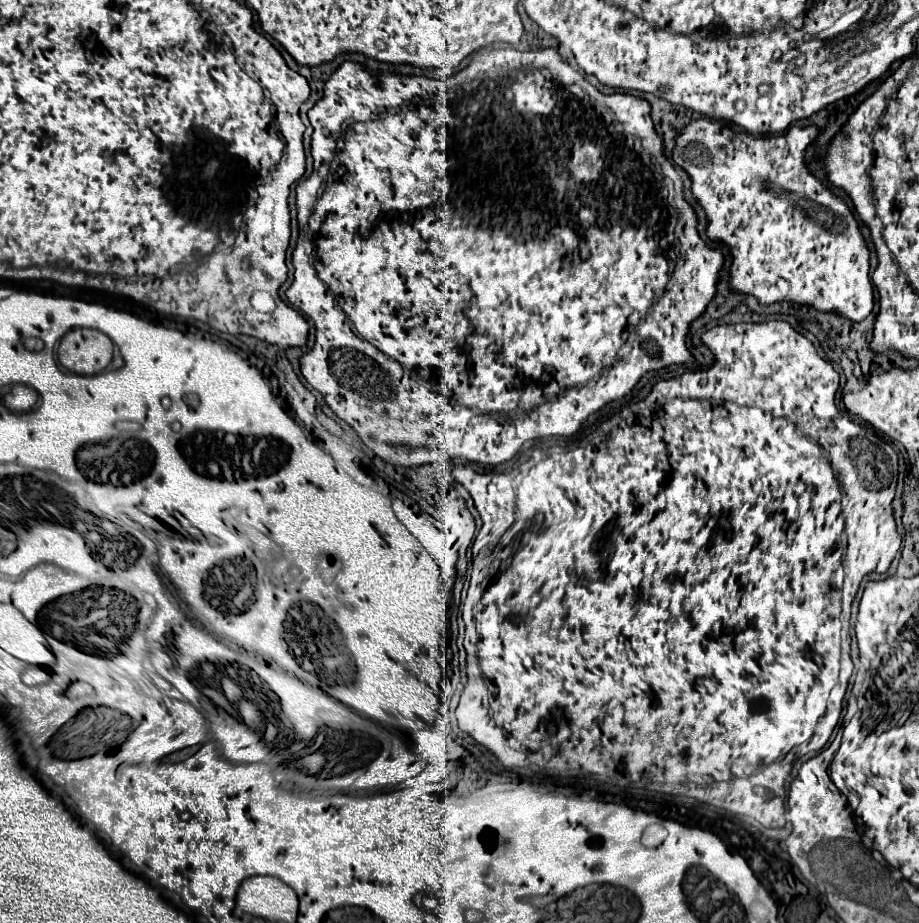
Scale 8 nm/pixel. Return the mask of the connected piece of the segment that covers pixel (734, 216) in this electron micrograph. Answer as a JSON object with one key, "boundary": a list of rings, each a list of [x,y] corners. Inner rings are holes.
{"boundary":[[[702,117],[690,121],[676,135],[672,159],[690,175],[692,195],[702,205],[708,219],[708,241],[726,245],[734,257],[728,271],[732,293],[754,295],[760,305],[782,301],[810,305],[822,313],[834,313],[850,323],[860,323],[874,309],[870,249],[846,201],[832,193],[832,189],[808,169],[804,153],[816,137],[818,133],[814,127],[812,135],[802,127],[790,127],[780,135],[750,135],[744,131],[730,131],[726,123]]]}

